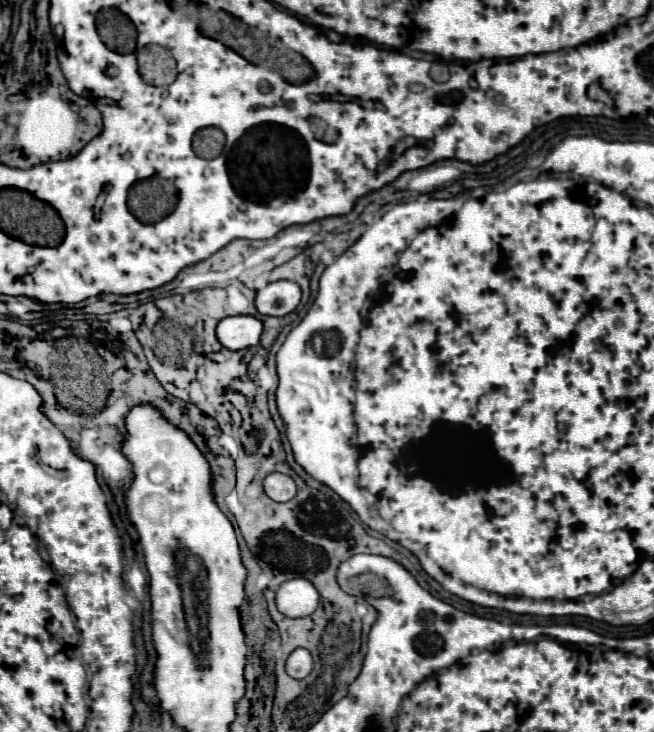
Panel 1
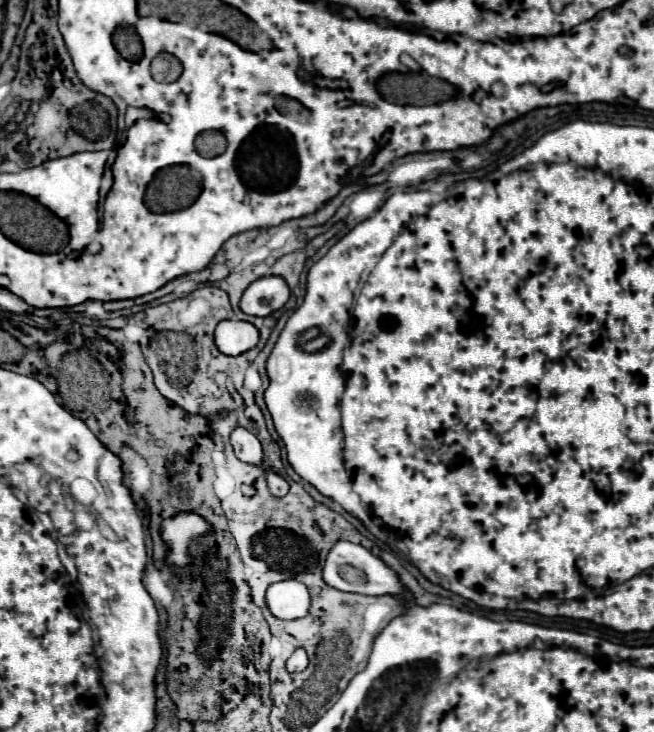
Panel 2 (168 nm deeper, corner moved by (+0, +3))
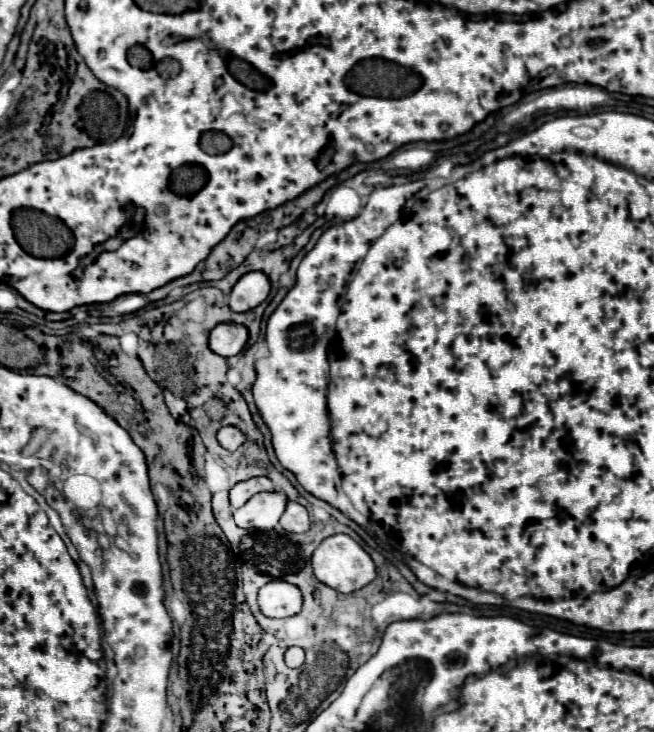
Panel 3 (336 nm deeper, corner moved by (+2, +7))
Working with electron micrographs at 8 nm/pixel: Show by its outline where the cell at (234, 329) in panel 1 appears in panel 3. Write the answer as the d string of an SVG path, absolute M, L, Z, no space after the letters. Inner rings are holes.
M219 323L209 333L209 347L221 357L233 357L245 347L247 337L249 337L247 327L237 323Z

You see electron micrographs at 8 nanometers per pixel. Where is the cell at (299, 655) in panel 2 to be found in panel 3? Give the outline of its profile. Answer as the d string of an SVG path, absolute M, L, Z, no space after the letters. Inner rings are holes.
M289 647L285 653L287 667L301 667L305 661L305 651L301 647Z

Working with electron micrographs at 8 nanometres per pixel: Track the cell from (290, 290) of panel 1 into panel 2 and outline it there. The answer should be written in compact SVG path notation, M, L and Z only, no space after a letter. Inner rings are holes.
M263 277L253 281L243 297L241 297L241 309L247 315L259 315L267 317L275 311L279 311L291 297L291 287L283 277Z

